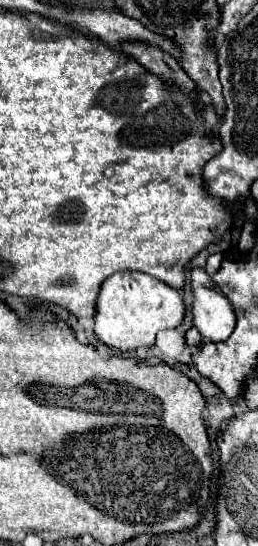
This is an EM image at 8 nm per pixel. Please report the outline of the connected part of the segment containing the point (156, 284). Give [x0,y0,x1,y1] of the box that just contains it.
[95,271,185,351]

